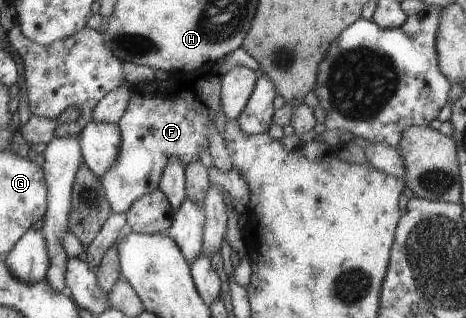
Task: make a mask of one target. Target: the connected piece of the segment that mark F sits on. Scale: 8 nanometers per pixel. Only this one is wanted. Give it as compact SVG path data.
M239 47L208 64L205 69L169 74L166 80L153 79L136 82L136 87L130 86L126 109L116 125L120 132L116 159L98 179L111 213L127 212L136 199L157 189L171 157L184 166L199 161L200 154L209 146L206 122L213 121L221 104L222 72L237 65L258 71L257 61Z

